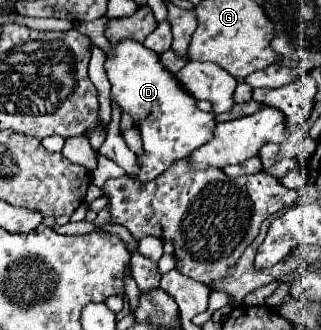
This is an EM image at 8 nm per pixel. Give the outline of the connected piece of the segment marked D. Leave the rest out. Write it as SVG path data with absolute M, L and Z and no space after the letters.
M82 21L74 27L82 35L90 35L94 45L104 51L104 69L112 85L110 101L116 103L122 113L128 113L142 133L144 155L138 157L140 169L136 171L136 179L150 181L152 177L158 177L164 169L168 169L168 165L172 165L172 161L188 157L194 149L212 139L216 115L212 111L204 113L198 109L196 97L190 97L180 81L176 81L176 75L162 65L158 53L146 49L140 41L108 41L108 37L102 33L104 25L100 21Z

